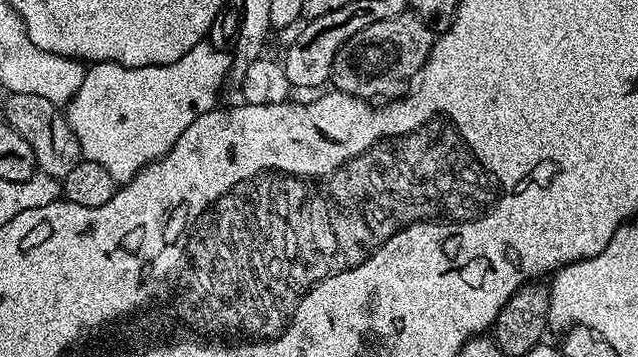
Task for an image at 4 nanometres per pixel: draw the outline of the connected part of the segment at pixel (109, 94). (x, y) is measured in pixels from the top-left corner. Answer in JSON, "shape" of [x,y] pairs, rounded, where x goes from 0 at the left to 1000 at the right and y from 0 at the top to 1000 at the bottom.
{"shape":[[[326,112],[307,123],[307,134],[301,134],[301,146],[282,157],[282,168],[276,168],[270,179],[257,179],[255,185],[196,185],[194,179],[182,179],[180,174],[150,174],[135,185],[132,235],[125,235],[125,258],[119,258],[114,280],[103,289],[100,317],[107,347],[113,359],[113,370],[119,381],[119,392],[125,403],[130,445],[138,454],[157,459],[157,471],[166,473],[169,493],[176,493],[176,504],[182,515],[196,515],[205,510],[216,490],[216,482],[234,459],[234,454],[246,454],[248,445],[255,443],[273,412],[276,392],[282,392],[288,359],[295,359],[295,347],[301,347],[301,336],[307,336],[320,314],[337,305],[339,289],[343,283],[343,277],[340,280],[342,261],[346,258],[348,238],[354,230],[354,216],[362,216],[362,207],[362,154],[353,140],[339,134]]]}

